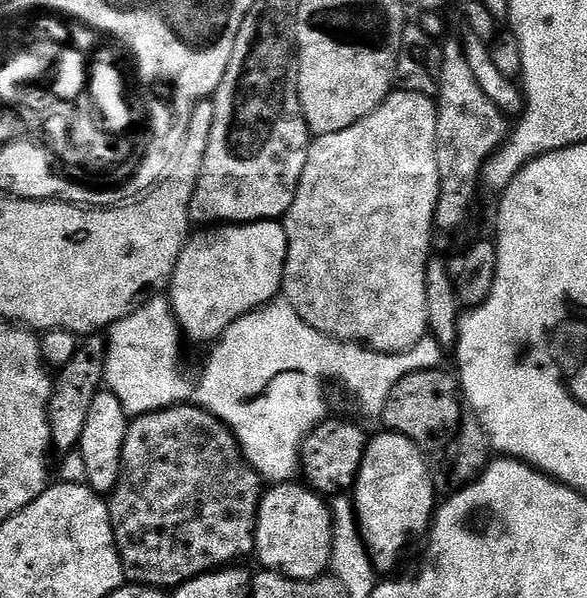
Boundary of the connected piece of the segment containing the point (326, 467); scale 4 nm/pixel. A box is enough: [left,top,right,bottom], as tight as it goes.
[299,417,369,497]

